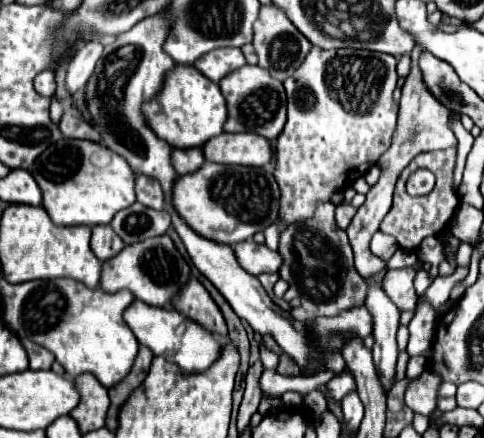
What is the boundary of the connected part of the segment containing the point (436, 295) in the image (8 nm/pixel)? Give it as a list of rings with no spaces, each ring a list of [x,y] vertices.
[[[456,267],[456,271],[450,275],[450,277],[436,277],[434,279],[434,283],[426,289],[426,299],[428,299],[428,303],[432,303],[436,309],[438,309],[438,313],[442,313],[442,307],[444,307],[444,303],[448,301],[448,297],[450,297],[450,291],[452,291],[452,287],[458,283],[458,281],[462,281],[464,277],[468,275],[468,267]]]

